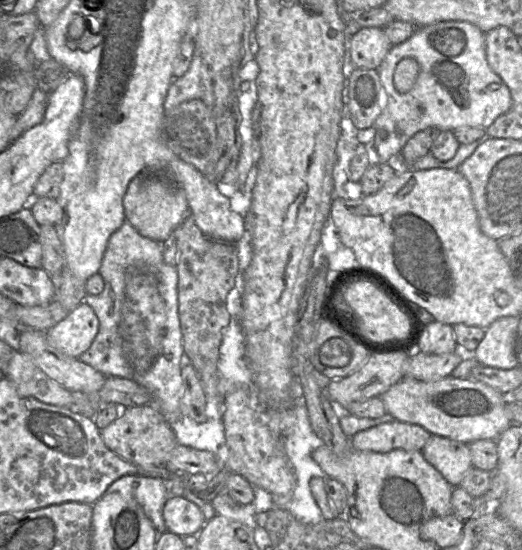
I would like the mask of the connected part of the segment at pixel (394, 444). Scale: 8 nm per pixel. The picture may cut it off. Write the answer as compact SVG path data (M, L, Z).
M392 420L356 433L351 438L351 449L355 452L388 453L393 450L422 451L431 434L415 424Z

